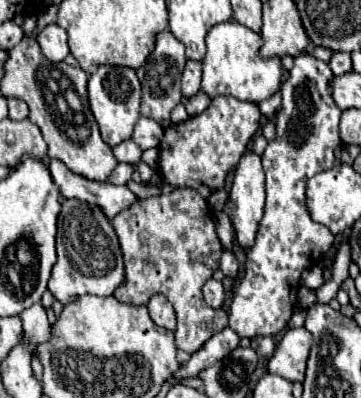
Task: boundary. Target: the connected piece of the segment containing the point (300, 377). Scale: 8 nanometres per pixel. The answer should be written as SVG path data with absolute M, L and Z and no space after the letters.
M305 328L287 330L273 358L269 360L267 370L289 382L303 382L311 344L313 344L313 336L309 336Z

